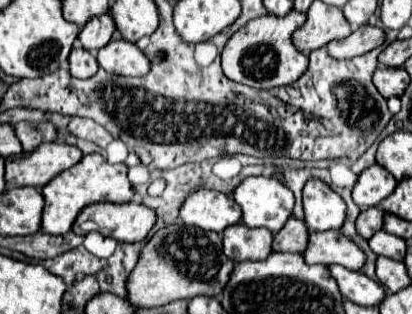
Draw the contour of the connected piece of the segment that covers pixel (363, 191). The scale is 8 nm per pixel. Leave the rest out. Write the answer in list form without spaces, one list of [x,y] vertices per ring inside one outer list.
[[[372,165],[364,169],[354,185],[352,199],[360,209],[378,207],[384,197],[388,197],[396,187],[396,179],[380,165]]]

